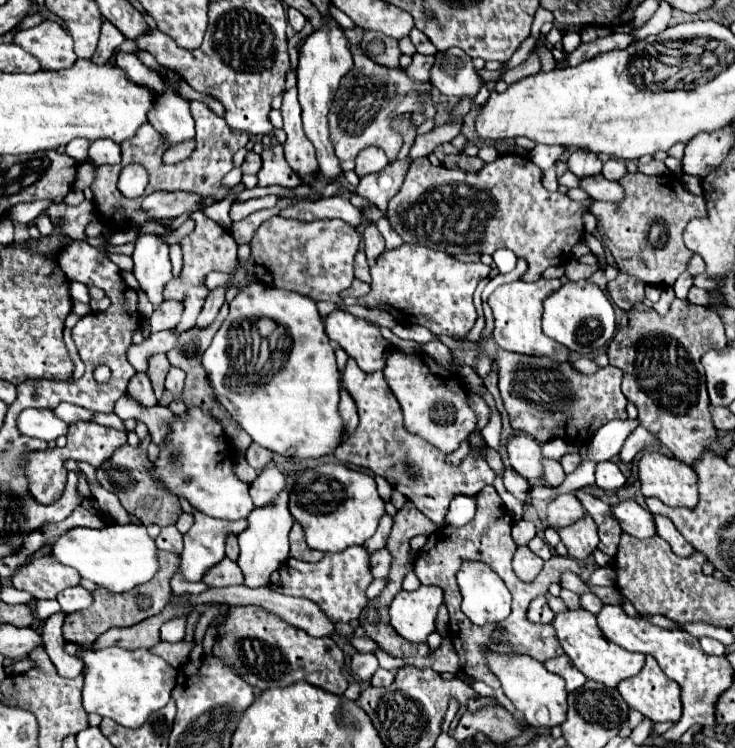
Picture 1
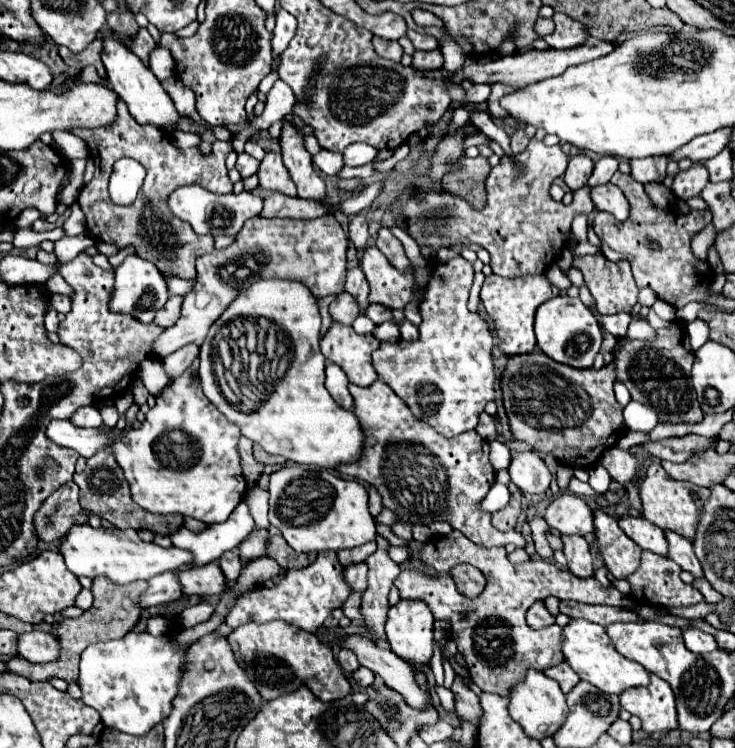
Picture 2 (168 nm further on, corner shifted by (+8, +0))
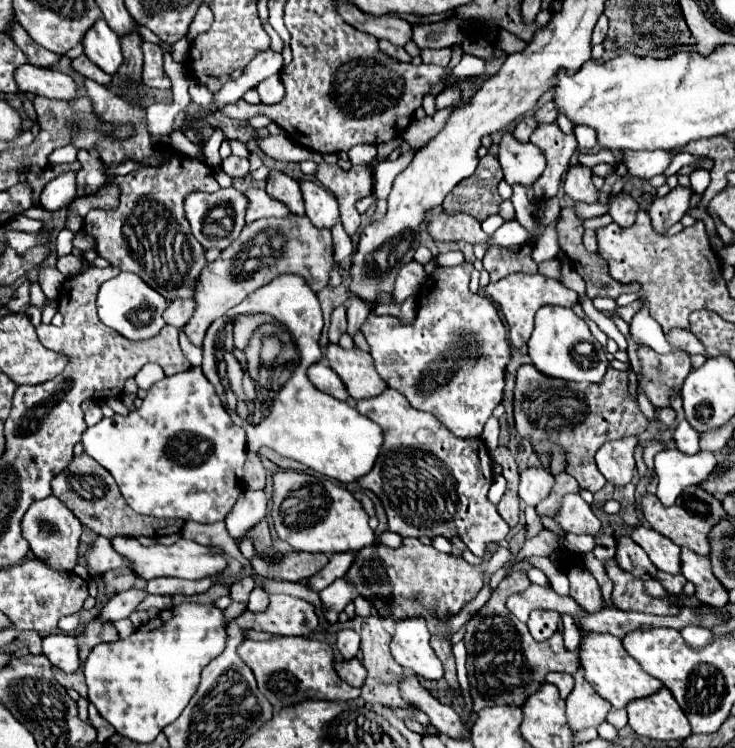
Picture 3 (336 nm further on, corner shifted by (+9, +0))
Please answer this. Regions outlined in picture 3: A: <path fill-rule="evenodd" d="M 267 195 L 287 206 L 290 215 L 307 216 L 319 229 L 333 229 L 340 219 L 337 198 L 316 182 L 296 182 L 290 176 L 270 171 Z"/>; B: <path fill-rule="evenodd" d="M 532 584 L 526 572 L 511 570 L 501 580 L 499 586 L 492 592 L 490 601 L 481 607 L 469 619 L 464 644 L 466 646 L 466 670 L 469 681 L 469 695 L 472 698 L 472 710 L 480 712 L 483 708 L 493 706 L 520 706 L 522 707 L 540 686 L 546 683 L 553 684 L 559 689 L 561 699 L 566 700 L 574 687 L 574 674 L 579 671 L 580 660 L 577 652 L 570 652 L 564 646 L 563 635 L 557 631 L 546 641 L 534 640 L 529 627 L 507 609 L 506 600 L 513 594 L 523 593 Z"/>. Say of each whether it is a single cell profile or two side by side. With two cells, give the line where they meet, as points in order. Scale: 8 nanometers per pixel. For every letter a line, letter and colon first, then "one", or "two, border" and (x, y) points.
A: two, border (300, 183), (303, 208), (306, 214)
B: two, border (573, 675), (561, 671), (551, 671), (545, 677), (546, 682)

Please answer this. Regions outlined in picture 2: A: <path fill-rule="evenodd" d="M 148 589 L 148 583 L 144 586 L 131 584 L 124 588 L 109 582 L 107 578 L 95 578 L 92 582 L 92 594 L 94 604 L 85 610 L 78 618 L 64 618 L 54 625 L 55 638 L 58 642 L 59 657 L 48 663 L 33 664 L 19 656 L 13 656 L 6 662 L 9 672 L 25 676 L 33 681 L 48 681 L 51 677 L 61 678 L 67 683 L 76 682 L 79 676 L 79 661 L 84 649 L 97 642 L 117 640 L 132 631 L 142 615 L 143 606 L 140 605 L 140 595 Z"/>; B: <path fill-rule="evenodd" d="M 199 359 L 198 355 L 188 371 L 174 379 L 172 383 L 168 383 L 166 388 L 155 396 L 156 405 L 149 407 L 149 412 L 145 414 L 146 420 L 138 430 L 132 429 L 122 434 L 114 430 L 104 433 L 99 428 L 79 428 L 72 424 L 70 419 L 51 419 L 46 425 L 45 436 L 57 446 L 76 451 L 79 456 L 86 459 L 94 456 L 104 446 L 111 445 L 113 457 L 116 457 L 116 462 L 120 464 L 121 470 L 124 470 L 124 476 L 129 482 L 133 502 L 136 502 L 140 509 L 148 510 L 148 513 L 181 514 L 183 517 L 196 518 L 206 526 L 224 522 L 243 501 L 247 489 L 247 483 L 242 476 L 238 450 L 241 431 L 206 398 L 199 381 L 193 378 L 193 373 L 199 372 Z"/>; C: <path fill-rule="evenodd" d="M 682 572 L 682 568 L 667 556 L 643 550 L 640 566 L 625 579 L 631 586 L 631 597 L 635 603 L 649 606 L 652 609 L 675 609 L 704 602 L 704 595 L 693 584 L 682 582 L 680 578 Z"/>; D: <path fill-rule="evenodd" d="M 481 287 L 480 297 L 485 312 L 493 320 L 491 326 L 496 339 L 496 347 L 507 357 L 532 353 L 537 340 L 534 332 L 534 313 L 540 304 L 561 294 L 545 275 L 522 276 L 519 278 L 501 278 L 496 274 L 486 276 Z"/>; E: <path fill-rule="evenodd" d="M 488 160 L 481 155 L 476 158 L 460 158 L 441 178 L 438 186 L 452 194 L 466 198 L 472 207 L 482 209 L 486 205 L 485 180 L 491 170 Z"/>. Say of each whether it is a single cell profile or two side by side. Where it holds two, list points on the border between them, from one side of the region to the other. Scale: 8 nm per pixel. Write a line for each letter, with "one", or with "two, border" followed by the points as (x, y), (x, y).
A: one
B: one
C: one
D: one
E: one

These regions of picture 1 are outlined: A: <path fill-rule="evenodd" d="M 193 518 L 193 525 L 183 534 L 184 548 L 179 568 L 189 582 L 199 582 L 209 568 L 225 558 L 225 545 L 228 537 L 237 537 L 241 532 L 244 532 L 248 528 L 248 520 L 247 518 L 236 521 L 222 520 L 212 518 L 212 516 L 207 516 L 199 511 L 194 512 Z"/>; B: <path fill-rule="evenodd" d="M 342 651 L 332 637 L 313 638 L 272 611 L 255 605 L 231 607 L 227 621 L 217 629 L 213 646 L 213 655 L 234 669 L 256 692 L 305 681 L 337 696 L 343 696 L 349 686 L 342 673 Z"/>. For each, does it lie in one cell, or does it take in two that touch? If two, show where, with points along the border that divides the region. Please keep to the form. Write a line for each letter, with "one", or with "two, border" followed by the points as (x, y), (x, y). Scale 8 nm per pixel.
A: one
B: one

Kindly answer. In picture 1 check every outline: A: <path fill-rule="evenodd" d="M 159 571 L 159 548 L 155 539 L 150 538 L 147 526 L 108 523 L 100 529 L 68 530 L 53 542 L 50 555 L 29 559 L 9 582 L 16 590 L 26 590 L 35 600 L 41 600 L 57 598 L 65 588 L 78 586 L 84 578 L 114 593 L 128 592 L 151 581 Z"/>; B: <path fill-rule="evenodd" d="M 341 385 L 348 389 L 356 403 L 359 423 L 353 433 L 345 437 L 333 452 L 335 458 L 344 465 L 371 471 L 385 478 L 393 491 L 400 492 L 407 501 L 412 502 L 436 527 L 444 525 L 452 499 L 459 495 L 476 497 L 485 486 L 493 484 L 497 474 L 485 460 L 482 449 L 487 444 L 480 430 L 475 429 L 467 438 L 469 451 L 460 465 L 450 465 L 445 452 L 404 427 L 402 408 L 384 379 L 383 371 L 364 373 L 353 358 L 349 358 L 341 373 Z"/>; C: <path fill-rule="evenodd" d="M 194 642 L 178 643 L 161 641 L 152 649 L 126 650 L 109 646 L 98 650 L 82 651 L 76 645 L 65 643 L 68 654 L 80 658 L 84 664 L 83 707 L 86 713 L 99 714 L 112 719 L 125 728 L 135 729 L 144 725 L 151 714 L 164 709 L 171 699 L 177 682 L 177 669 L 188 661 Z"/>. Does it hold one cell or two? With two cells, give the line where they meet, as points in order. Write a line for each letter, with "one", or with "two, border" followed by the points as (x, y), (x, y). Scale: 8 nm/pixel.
A: two, border (50, 555), (53, 555), (61, 563), (73, 567), (83, 578)
B: one
C: two, border (150, 650), (164, 660), (177, 668)

